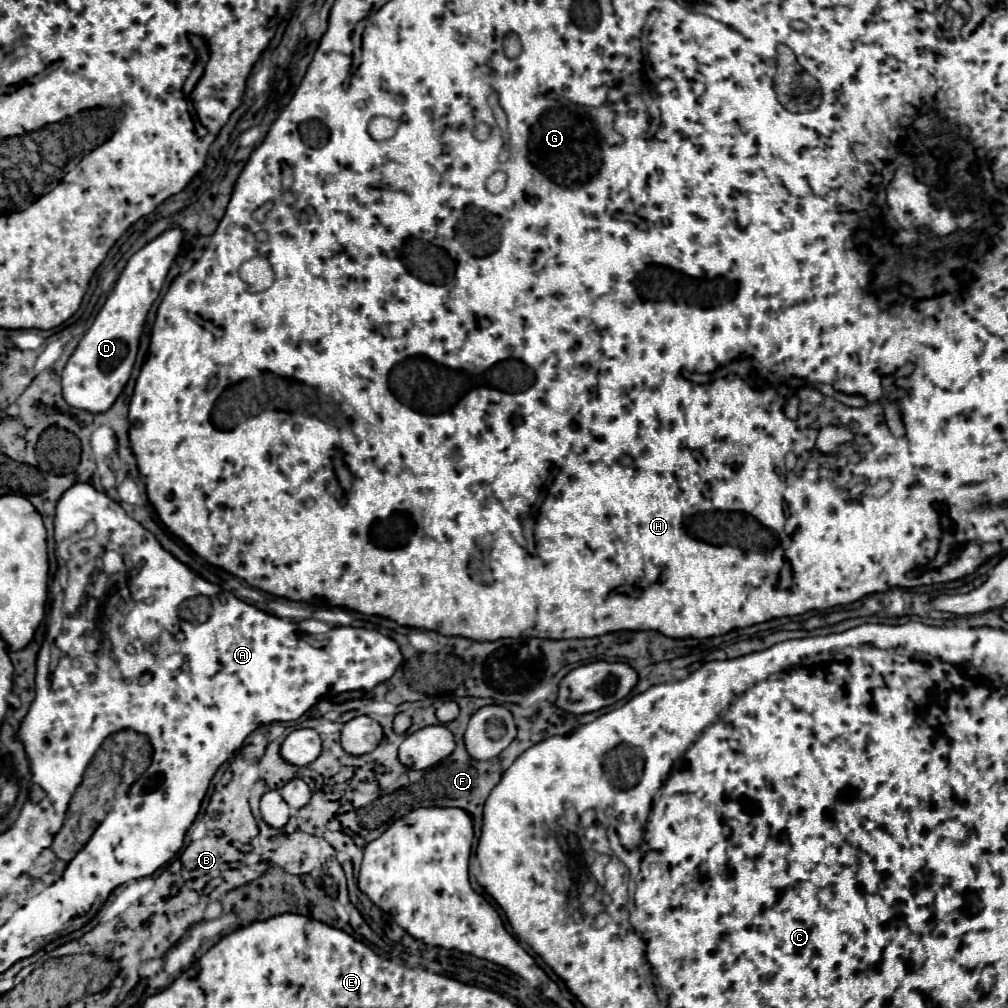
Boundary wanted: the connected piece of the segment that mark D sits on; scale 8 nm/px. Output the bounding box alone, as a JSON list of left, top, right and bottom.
[61,228,183,414]

